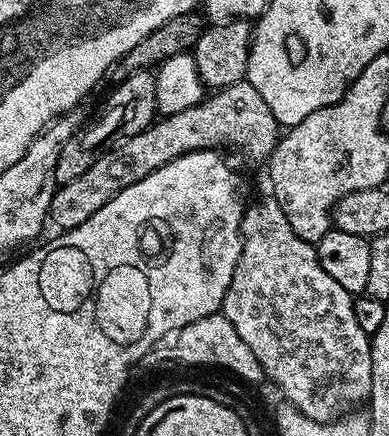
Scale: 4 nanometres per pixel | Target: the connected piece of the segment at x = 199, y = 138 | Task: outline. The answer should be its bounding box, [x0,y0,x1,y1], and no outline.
[48,82,279,232]

